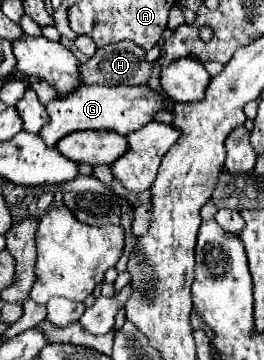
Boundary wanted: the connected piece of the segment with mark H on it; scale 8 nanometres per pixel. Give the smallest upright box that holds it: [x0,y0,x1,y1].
[80,40,152,86]

